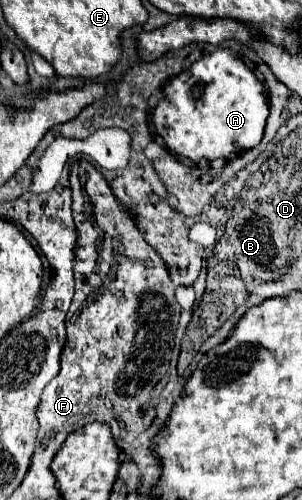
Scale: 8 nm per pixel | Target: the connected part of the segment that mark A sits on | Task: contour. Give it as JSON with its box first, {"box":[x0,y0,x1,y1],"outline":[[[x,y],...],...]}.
{"box":[152,49,268,163],"outline":[[[216,49],[214,53],[196,61],[190,69],[176,75],[164,87],[164,99],[154,109],[152,121],[156,125],[156,133],[164,139],[168,151],[178,157],[186,157],[198,163],[202,157],[206,159],[236,159],[244,151],[256,147],[264,137],[264,127],[268,119],[268,101],[264,95],[264,83],[254,75],[240,57],[236,57],[230,49]]]}

